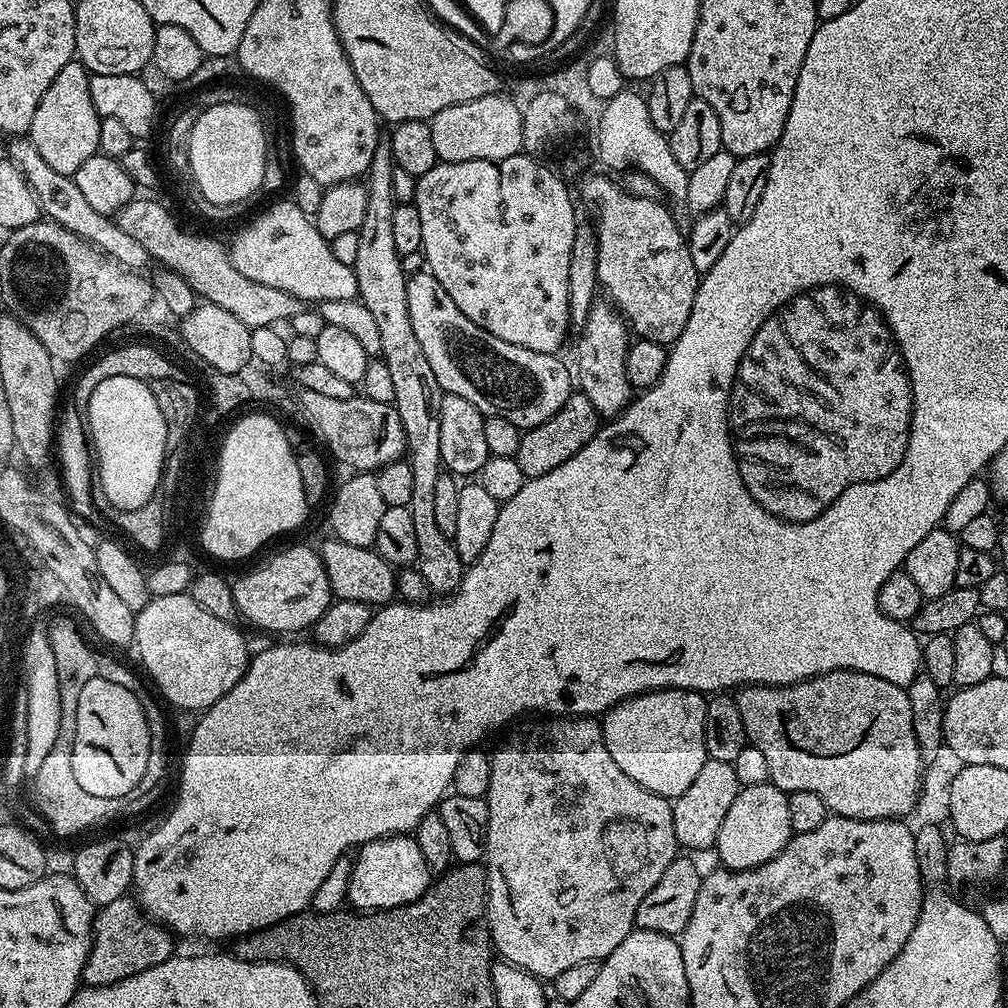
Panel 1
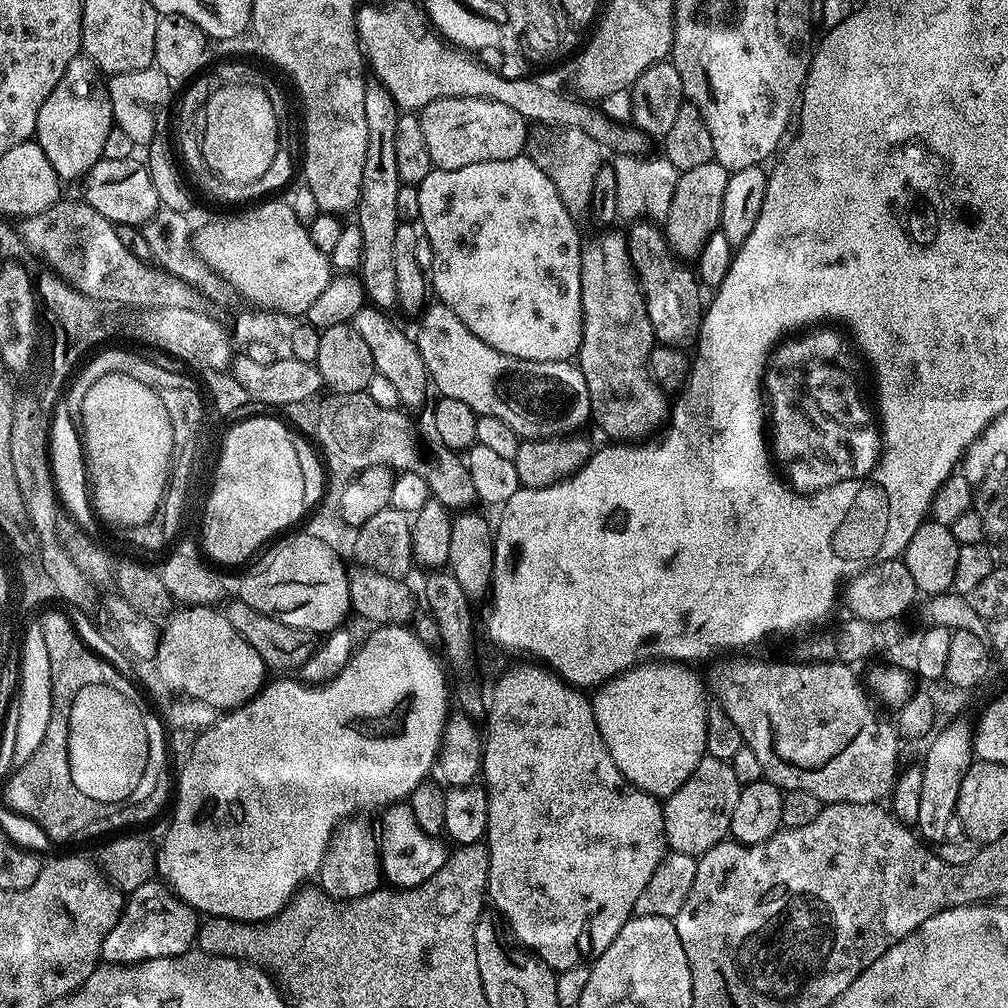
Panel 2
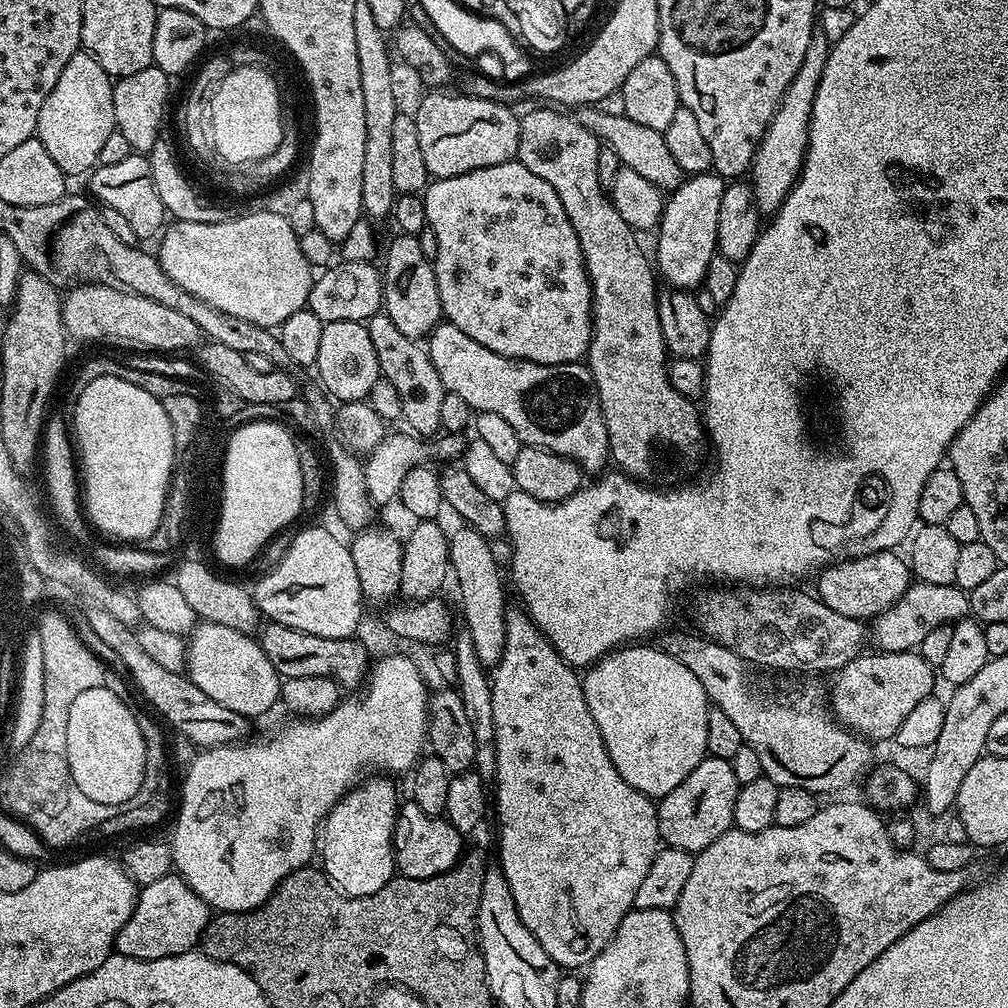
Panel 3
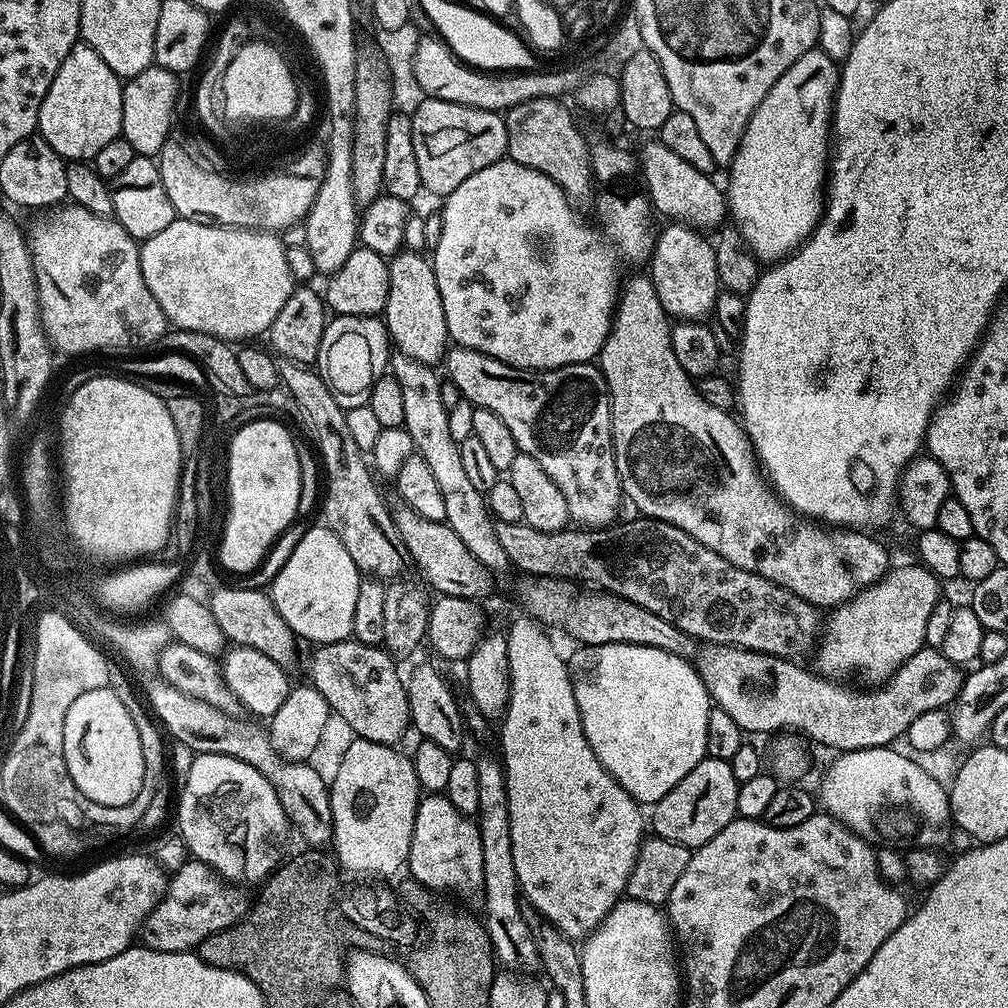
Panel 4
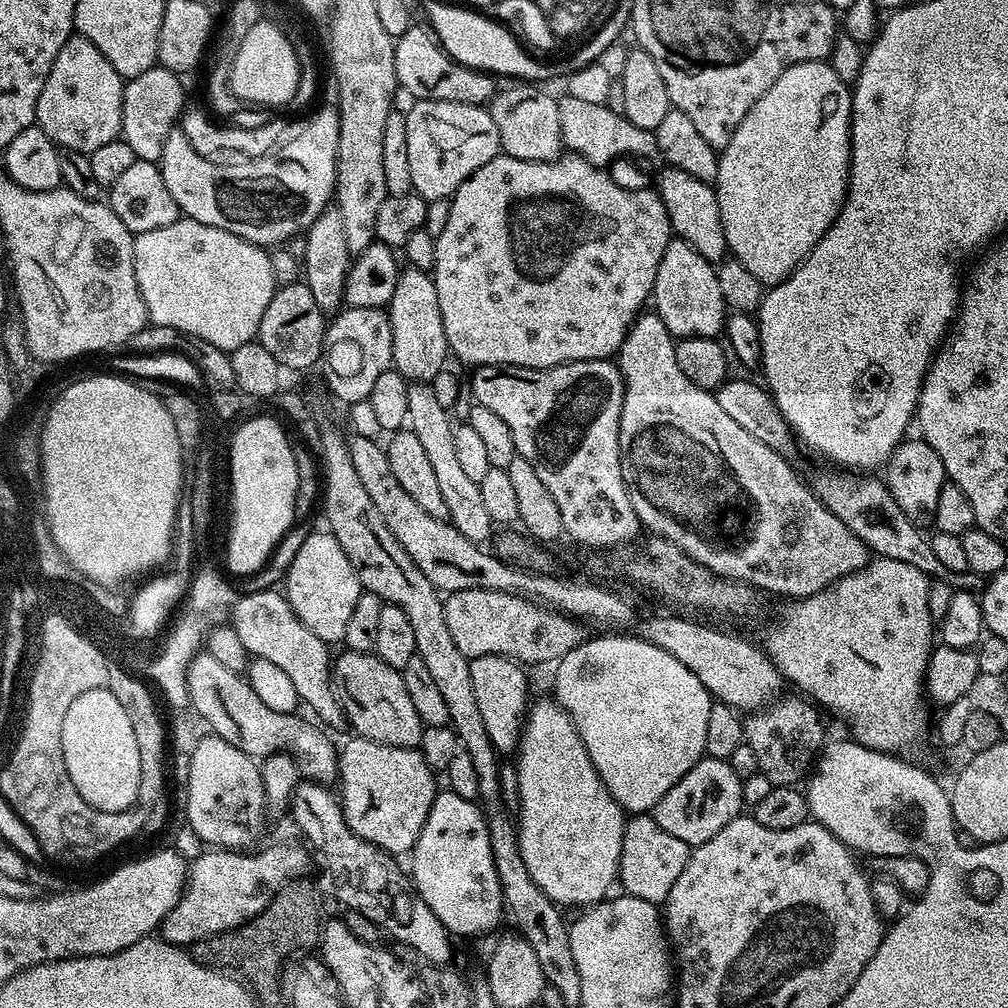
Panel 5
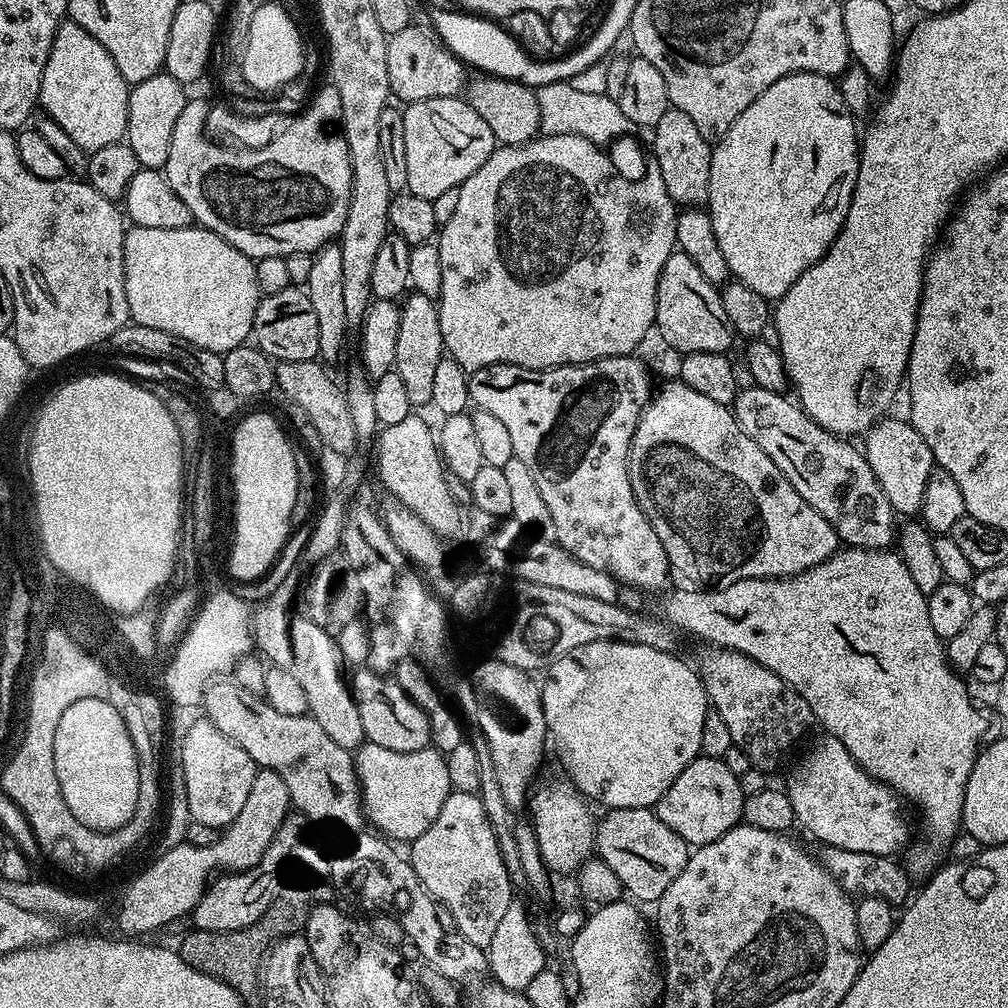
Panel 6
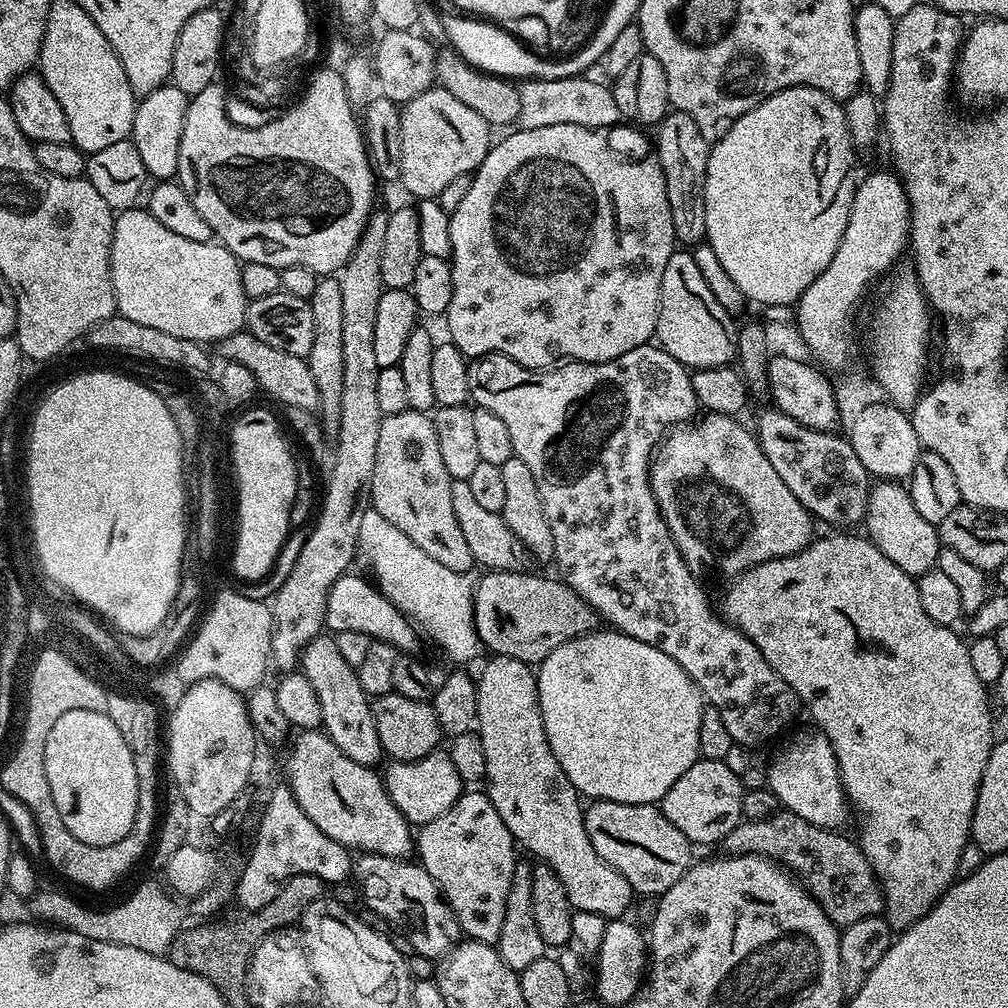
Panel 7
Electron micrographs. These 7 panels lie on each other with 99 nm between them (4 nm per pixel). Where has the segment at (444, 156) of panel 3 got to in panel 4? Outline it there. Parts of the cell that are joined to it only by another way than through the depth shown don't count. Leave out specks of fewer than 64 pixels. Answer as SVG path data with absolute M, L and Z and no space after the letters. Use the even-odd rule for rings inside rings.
M425 98L411 118L414 155L418 157L418 174L422 174L425 193L433 192L437 198L449 196L470 174L478 174L478 170L505 159L508 135L504 116L499 112Z

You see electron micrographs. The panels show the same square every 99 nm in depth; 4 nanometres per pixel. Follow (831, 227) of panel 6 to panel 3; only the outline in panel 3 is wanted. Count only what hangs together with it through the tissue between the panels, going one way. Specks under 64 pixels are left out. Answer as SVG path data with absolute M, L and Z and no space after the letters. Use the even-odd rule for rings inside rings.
M813 34L810 38L810 46L806 46L806 58L802 60L798 74L794 74L794 82L790 82L790 86L785 90L772 120L768 123L764 137L756 147L756 157L752 160L750 169L750 183L752 197L756 199L756 207L761 213L775 213L781 202L788 197L788 191L792 189L804 166L804 156L808 152L808 123L812 117L814 94L826 70L829 47L830 41L822 34Z

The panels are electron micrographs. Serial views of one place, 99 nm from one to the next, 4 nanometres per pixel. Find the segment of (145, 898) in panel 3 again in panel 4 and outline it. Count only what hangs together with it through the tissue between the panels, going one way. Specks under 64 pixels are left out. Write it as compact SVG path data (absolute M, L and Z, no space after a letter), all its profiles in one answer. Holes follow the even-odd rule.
M190 858L177 872L171 873L167 881L164 897L154 906L154 910L144 920L138 929L138 936L143 947L153 948L159 952L191 952L199 949L200 943L210 934L218 934L218 930L226 930L231 924L236 924L246 911L246 903L239 896L239 891L227 886L212 869L195 858Z

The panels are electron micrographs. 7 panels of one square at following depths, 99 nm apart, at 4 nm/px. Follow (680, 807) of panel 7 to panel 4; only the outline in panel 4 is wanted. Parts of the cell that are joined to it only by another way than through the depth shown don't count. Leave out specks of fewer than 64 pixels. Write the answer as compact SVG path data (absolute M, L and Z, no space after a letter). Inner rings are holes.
M706 758L666 794L651 809L650 828L661 840L669 840L675 844L686 846L690 850L701 848L718 830L722 830L729 822L737 819L736 803L738 802L739 784L734 778L734 770L730 770L728 761Z

